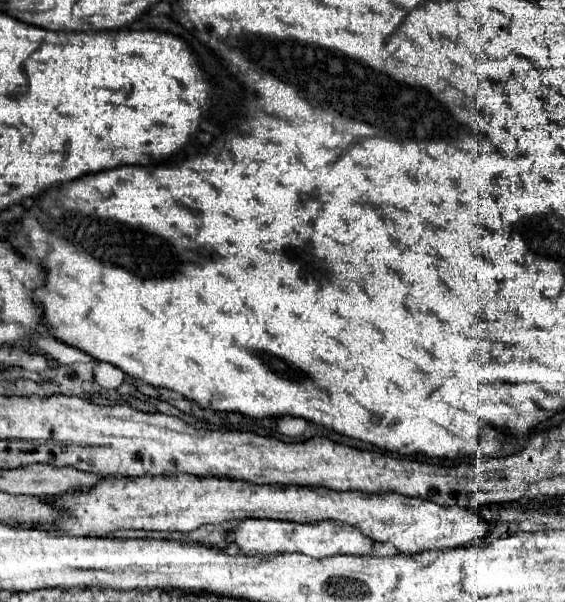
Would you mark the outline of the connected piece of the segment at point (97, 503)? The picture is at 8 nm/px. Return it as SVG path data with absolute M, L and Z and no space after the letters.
M118 476L98 482L92 490L62 494L62 498L50 500L70 510L70 514L54 522L54 526L70 534L88 536L108 536L118 528L192 532L202 524L222 524L226 520L244 518L274 518L292 522L338 520L358 526L376 542L392 542L402 554L420 554L424 550L468 546L476 538L484 538L490 530L490 524L484 518L464 506L440 506L424 498L410 498L394 492L366 494L284 484L246 484L242 480L218 476Z

